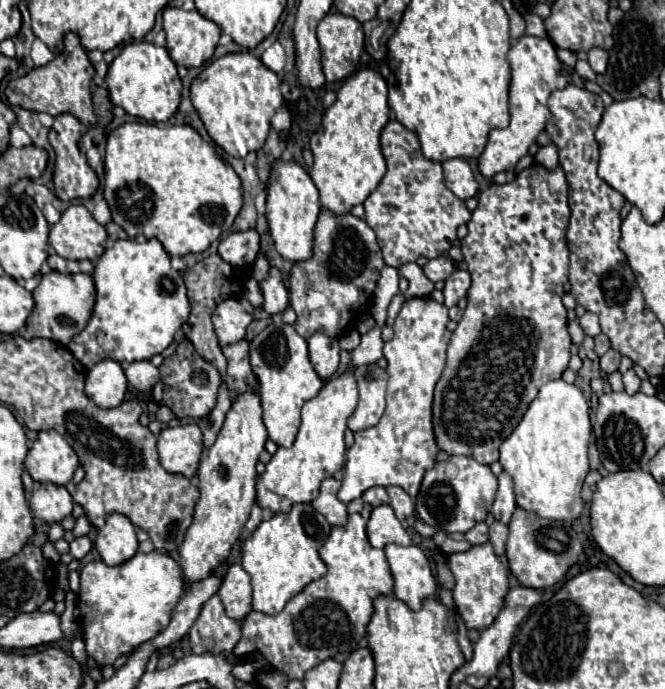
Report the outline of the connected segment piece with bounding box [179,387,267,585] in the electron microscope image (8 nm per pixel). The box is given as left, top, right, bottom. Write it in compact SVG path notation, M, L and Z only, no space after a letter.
M255 387L253 393L243 393L231 407L231 411L227 413L227 419L223 423L223 429L217 437L217 441L213 443L211 449L207 449L207 455L201 457L199 463L199 471L197 471L197 479L199 479L199 499L195 503L195 513L193 513L193 523L189 525L187 533L185 533L185 541L179 547L179 567L183 573L183 581L185 585L189 583L197 583L207 579L213 571L217 571L221 567L221 563L229 557L231 547L239 541L241 537L241 529L245 527L247 519L249 519L249 511L255 503L255 479L257 479L257 471L255 471L255 463L259 461L259 453L265 449L265 441L267 441L267 429L263 425L261 419L261 399L259 399L259 387Z

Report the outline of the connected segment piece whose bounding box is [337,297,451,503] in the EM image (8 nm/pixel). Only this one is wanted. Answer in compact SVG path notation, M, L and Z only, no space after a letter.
M415 297L401 305L401 311L393 325L393 339L385 343L387 359L387 407L381 421L375 427L355 433L355 443L347 449L347 463L343 469L341 489L337 497L349 503L361 497L369 487L399 485L413 499L417 497L421 479L429 467L435 465L435 455L439 453L433 423L431 405L433 389L445 367L445 349L451 339L447 331L447 307L435 303L429 297Z

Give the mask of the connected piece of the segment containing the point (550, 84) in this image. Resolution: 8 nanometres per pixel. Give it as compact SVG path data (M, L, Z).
M523 35L515 43L515 47L507 53L507 63L511 67L511 85L509 85L509 111L511 111L511 123L505 129L495 129L489 133L489 141L479 155L479 171L483 177L491 179L493 175L501 171L513 171L517 161L527 155L529 147L535 143L535 137L545 129L551 113L547 109L547 97L555 89L563 89L569 85L569 77L559 75L559 59L555 53L555 47L549 39L537 39Z

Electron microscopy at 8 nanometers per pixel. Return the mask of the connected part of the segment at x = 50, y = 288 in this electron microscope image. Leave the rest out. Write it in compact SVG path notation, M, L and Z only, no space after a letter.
M49 271L35 287L33 297L35 297L35 309L31 313L31 321L19 333L25 339L45 337L45 339L53 339L55 343L67 345L71 337L77 335L87 325L91 317L91 309L95 303L95 283L93 277L87 273L63 275L59 271Z

